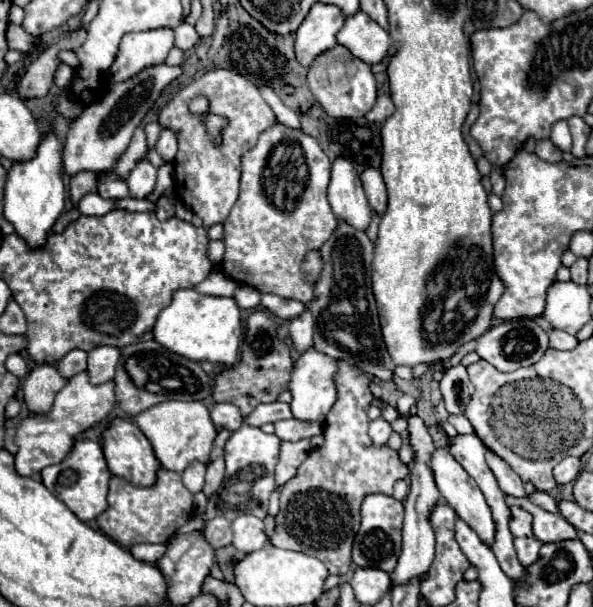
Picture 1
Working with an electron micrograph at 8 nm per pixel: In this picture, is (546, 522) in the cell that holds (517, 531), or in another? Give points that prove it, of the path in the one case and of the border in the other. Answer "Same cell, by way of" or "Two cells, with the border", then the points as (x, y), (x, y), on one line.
Two cells, with the border (511, 508), (513, 506), (521, 507), (522, 509), (528, 511), (530, 515), (532, 515), (533, 536)

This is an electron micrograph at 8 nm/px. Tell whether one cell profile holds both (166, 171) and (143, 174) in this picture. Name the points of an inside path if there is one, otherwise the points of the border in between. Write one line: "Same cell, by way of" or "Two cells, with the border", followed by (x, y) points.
Two cells, with the border (148, 198), (155, 191), (156, 188), (157, 168)

